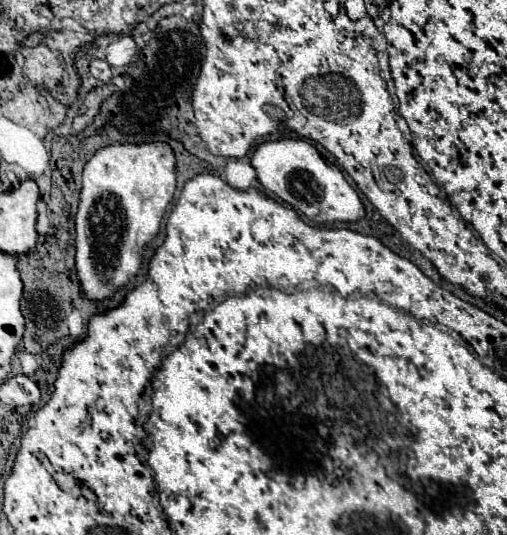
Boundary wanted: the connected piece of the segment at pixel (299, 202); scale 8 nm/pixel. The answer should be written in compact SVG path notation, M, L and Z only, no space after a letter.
M281 139L261 143L251 157L251 165L257 171L259 183L267 191L275 193L281 201L309 217L313 223L351 223L365 215L359 195L345 181L343 173L327 165L309 141Z

